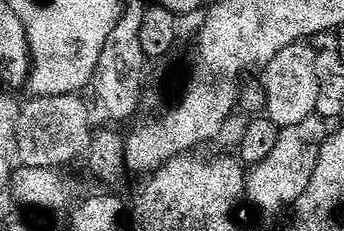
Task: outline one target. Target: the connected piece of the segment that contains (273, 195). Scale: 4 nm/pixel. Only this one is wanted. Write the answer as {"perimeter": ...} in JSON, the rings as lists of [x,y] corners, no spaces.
{"perimeter":[[[314,115],[299,123],[291,123],[278,128],[275,147],[259,163],[248,166],[245,174],[247,201],[253,205],[285,205],[292,206],[309,178],[311,168],[311,147],[316,147],[327,136],[326,122]]]}

